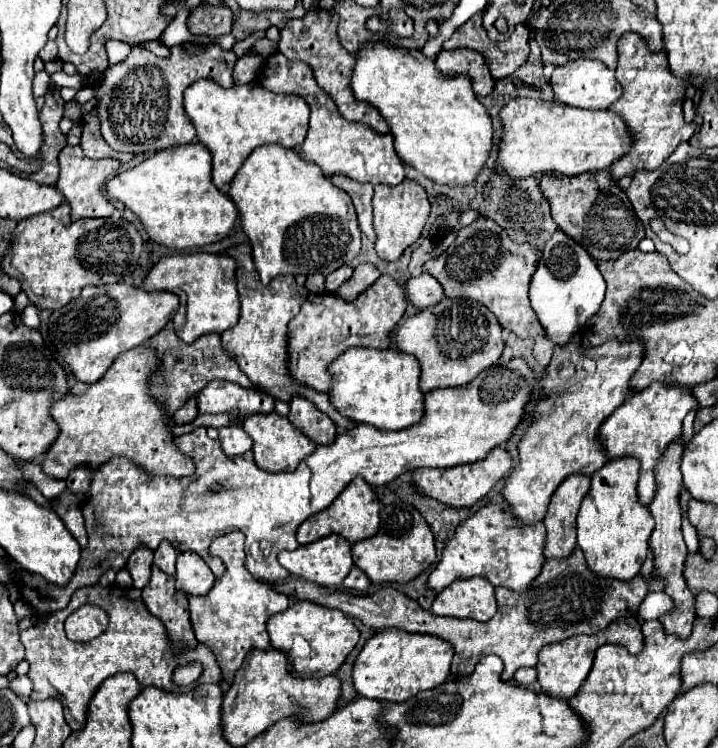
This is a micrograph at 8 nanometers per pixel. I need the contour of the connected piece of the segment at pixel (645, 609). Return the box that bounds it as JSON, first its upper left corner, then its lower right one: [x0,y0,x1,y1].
[640,591,672,619]

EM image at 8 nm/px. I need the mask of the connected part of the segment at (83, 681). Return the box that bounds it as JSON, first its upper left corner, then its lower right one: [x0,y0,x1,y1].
[20,585,222,731]

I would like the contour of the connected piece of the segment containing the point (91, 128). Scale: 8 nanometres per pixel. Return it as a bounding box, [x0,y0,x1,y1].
[80,111,132,163]

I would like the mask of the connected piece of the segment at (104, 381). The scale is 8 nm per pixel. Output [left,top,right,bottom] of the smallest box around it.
[42,345,194,481]

